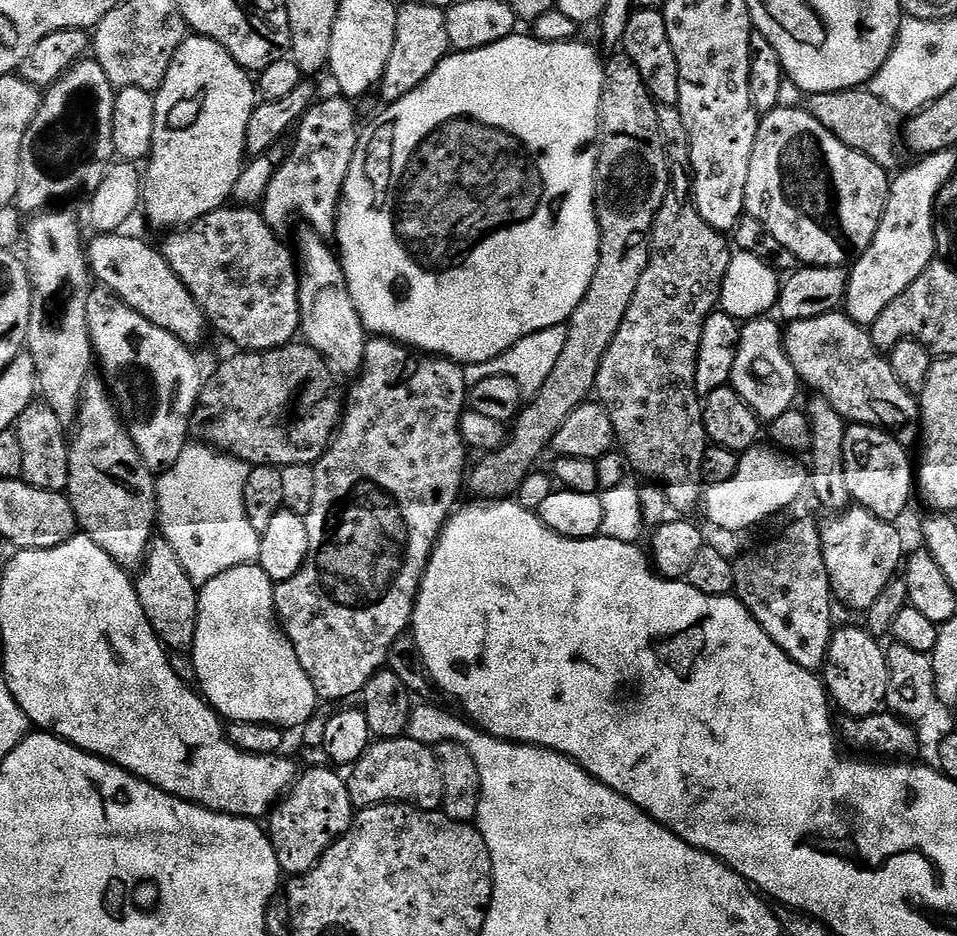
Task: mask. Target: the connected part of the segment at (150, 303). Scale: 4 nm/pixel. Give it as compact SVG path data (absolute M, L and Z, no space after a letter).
M96 234L91 238L92 245L87 245L86 257L87 265L91 275L96 276L113 292L115 299L119 303L124 304L127 308L132 308L138 314L142 314L142 318L149 320L154 326L158 326L162 330L166 330L170 334L174 334L182 343L189 346L195 346L204 336L204 328L206 329L206 317L200 307L196 305L192 296L184 286L180 279L170 270L163 255L159 251L156 252L152 248L147 248L142 241L136 236L124 236L125 234Z

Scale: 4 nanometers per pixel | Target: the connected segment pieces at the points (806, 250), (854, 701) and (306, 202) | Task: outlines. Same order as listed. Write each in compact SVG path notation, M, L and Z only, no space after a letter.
M779 107L763 113L760 121L754 154L750 154L744 206L747 215L758 218L770 235L800 259L801 265L843 268L851 265L870 242L874 242L874 234L878 234L886 210L889 187L890 176L885 168L866 158L866 154L846 146L803 107Z
M837 627L828 644L828 656L824 659L822 679L831 703L837 709L840 707L845 712L845 717L877 715L885 707L890 682L885 645L877 637L871 636L867 627Z
M335 99L313 103L295 125L292 149L284 161L279 161L262 201L262 215L273 230L280 230L283 224L301 216L308 223L305 225L321 238L331 237L336 231L340 193L344 191L346 174L356 153L358 127L353 101Z

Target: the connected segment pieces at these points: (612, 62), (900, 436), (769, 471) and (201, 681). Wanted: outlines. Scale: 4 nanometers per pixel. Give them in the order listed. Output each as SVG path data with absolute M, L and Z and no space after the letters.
M623 54L612 56L609 60L607 57L600 99L600 135L596 148L596 221L600 227L598 266L594 270L590 290L586 290L582 302L578 302L574 314L568 319L566 346L562 346L562 354L558 354L558 362L554 362L550 378L542 382L542 390L538 390L538 394L521 407L520 415L511 421L504 443L492 452L483 453L479 457L480 461L471 465L466 476L466 488L473 492L473 497L481 500L515 497L518 486L522 486L529 472L537 467L536 459L551 449L554 434L558 434L562 422L566 422L566 418L574 414L579 404L585 403L593 395L598 366L610 342L614 342L614 334L618 326L622 326L622 318L626 318L634 290L638 290L640 276L648 264L652 223L670 191L670 161L668 153L664 151L664 139L660 136L657 107L656 101L646 90L646 82L642 82L642 74L638 74L638 66L634 66L634 62L630 62L630 58Z
M835 310L820 317L789 323L783 333L783 339L784 350L799 376L799 383L805 389L813 388L816 391L813 393L819 399L830 402L830 406L834 406L834 410L838 410L838 414L846 422L885 429L889 436L909 450L915 449L915 444L917 447L921 443L919 399L913 392L906 390L902 382L898 382L898 378L894 378L894 370L888 364L887 355L874 346L872 333L867 327L855 324L843 311Z
M757 446L740 456L740 464L736 467L734 478L726 478L726 482L708 484L702 497L702 513L716 528L744 528L747 524L760 524L779 512L784 512L803 492L810 488L810 472L799 464L795 455L789 454L775 446Z
M256 562L226 570L218 574L218 578L210 578L210 582L203 584L198 592L190 659L196 668L195 683L199 691L225 721L299 729L300 724L306 723L315 714L318 697L312 679L298 662L298 654L293 650L292 643L284 635L279 623L274 622L273 587L274 581Z

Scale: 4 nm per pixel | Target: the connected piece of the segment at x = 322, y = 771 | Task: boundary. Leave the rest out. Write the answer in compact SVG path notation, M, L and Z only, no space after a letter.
M308 768L305 772L303 769L283 799L271 809L272 821L266 824L266 831L278 858L280 871L289 877L309 872L322 854L326 854L329 846L352 825L354 805L345 777L328 768Z

